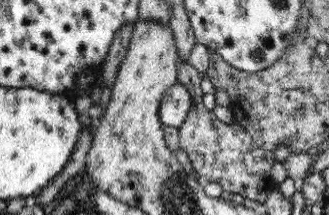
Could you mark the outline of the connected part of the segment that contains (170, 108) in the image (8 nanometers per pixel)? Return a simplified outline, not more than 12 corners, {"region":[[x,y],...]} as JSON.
{"region":[[178,83],[163,94],[159,119],[179,129],[192,97]]}

